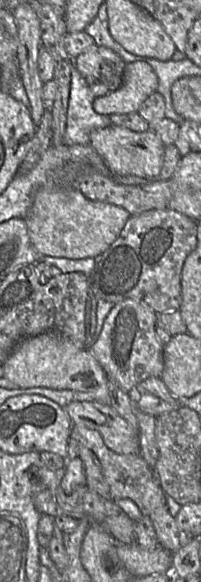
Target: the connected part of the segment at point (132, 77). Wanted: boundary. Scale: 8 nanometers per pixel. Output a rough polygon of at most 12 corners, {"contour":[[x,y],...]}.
{"contour":[[146,62],[126,64],[121,87],[95,98],[102,115],[138,112],[157,92]]}

